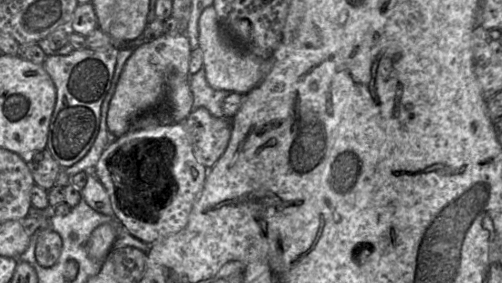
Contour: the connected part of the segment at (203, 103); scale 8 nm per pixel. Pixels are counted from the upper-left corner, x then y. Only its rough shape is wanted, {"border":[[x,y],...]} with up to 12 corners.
{"border":[[202,67],[189,86],[192,109],[205,108],[224,116],[224,99],[235,92],[213,89]]}

